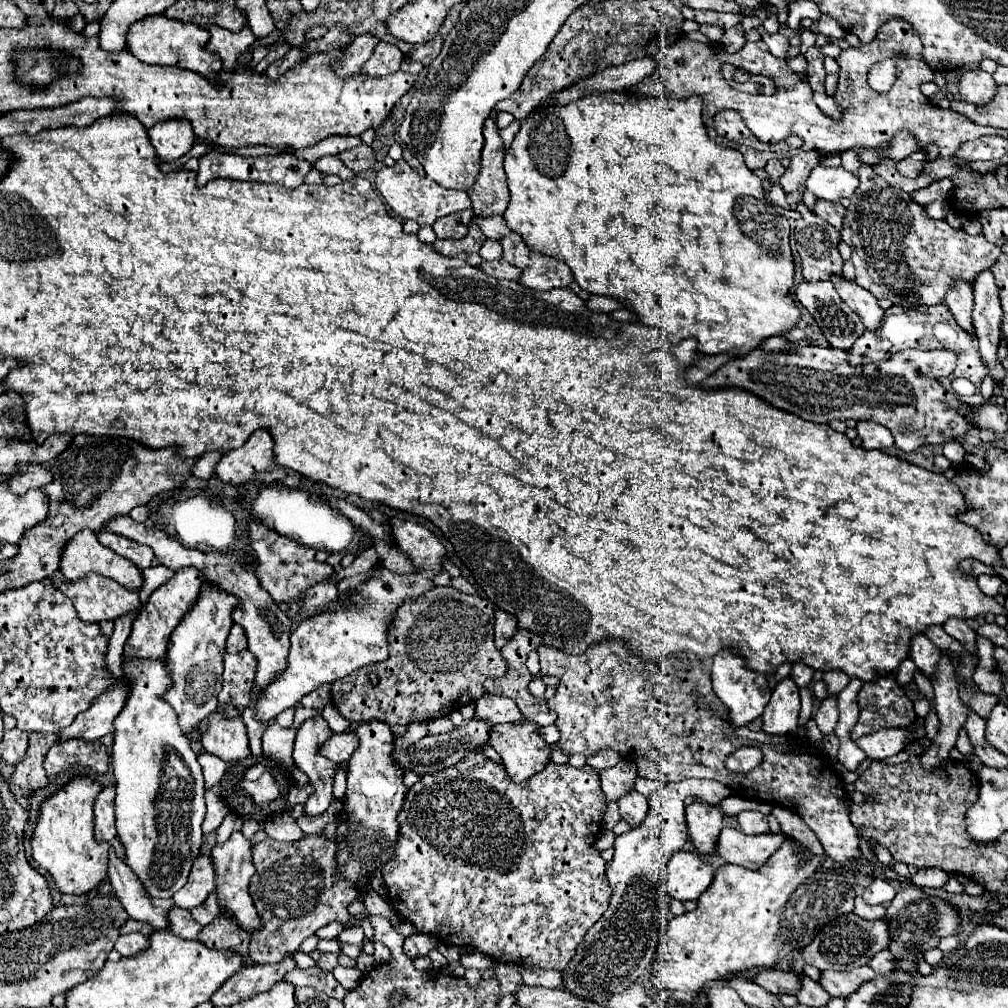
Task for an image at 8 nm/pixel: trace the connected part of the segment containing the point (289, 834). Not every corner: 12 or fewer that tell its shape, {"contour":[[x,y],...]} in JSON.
{"contour":[[273,816],[265,832],[273,840],[299,840],[291,816]]}

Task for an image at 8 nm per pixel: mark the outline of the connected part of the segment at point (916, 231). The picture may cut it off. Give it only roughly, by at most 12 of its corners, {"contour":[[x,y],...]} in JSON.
{"contour":[[857,158],[841,238],[857,284],[939,304],[1001,248],[933,220]]}

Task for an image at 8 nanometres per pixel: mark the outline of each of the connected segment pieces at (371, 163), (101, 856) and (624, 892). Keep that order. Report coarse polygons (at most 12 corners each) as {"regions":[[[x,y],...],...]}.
{"regions":[[[357,146],[339,154],[355,174],[375,168],[371,146]],[[73,776],[39,806],[31,858],[63,894],[107,876],[93,838],[101,782]],[[687,778],[649,796],[615,838],[611,904],[563,972],[603,1004],[641,978],[673,918],[663,888],[687,842],[685,798],[731,788]]]}

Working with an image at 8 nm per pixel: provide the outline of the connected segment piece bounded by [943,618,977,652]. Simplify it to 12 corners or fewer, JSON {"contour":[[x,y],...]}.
{"contour":[[949,618],[943,628],[977,652],[975,632],[961,618]]}

